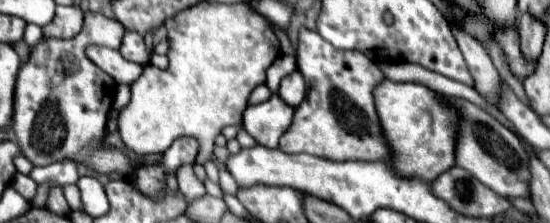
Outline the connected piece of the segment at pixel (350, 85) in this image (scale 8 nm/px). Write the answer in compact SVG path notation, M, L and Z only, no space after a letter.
M305 26L299 30L299 48L297 48L297 68L303 72L307 80L307 98L297 106L293 124L287 134L279 140L279 148L283 152L305 152L311 156L323 156L329 160L391 160L391 148L383 136L383 128L379 124L379 116L375 110L373 90L379 82L385 80L383 72L377 64L371 64L367 56L359 52L339 52L331 48L327 40L323 40L317 32L307 30Z

